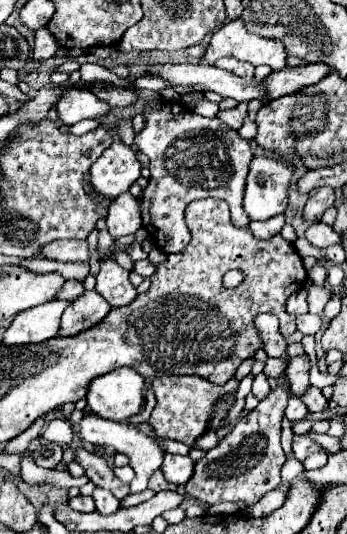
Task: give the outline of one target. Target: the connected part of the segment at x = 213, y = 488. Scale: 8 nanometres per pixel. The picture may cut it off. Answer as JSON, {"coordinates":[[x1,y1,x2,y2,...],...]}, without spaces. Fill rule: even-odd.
{"coordinates":[[274,387,272,393,260,401,260,407,244,415,232,431,220,439,220,443,206,451,206,455,196,461,194,475,184,485,186,495,202,505,216,503,246,503,256,505,268,491,280,485,280,469,286,461,280,447,280,425,286,409,288,387]]}

